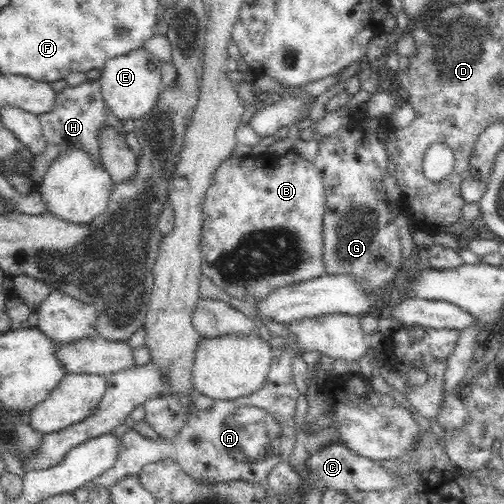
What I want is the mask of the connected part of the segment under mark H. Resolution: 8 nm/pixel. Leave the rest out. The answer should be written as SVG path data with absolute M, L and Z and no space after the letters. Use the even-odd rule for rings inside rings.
M87 79L78 86L66 85L62 92L57 94L54 109L38 115L38 118L40 119L44 140L47 144L58 146L60 148L59 154L66 154L69 149L83 150L91 158L91 161L100 168L103 168L100 143L98 143L100 132L106 126L111 126L120 136L124 137L130 132L135 132L133 120L120 120L106 107L98 79Z

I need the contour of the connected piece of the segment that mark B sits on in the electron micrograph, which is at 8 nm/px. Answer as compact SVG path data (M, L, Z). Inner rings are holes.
M259 149L251 156L238 158L236 155L223 160L215 169L207 191L201 200L201 235L199 245L201 249L201 274L210 278L220 289L229 296L240 300L262 298L271 290L290 283L312 280L323 274L321 261L321 230L322 217L325 209L325 192L322 177L318 174L314 163L304 160L294 150L277 156L270 151Z

